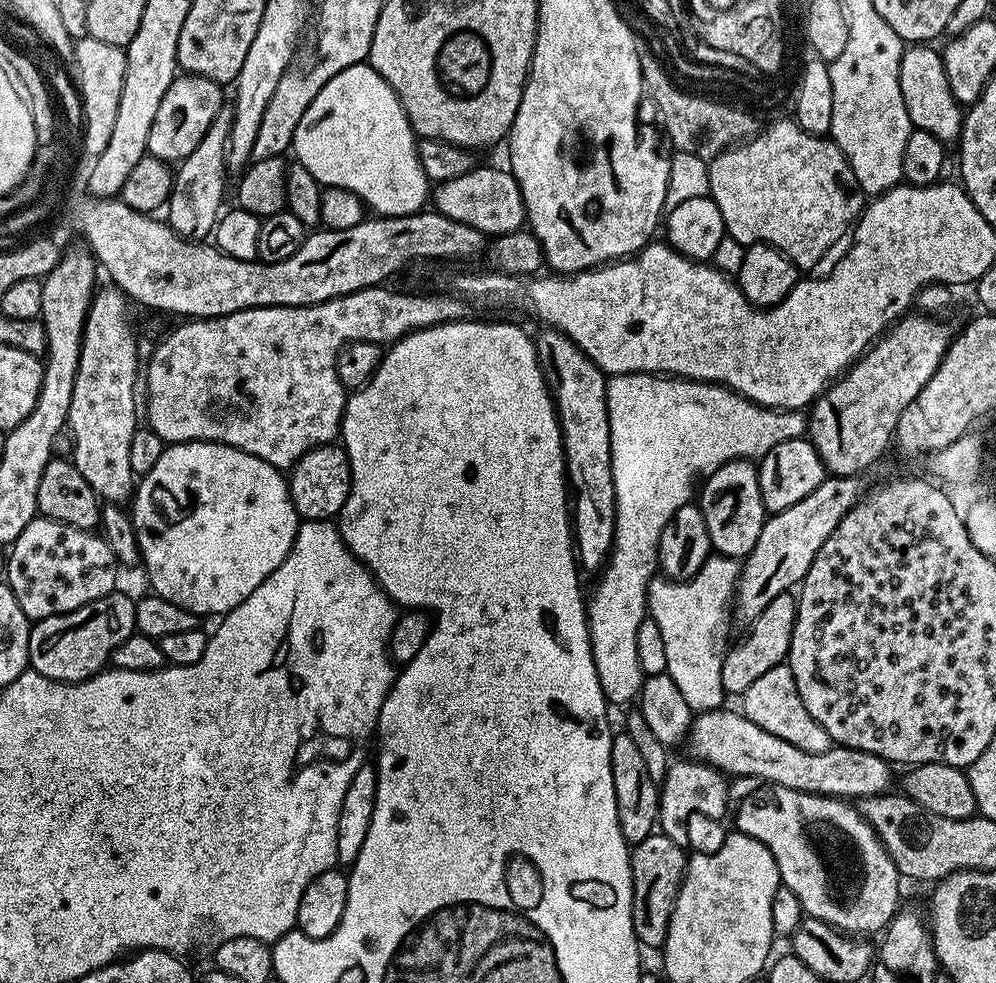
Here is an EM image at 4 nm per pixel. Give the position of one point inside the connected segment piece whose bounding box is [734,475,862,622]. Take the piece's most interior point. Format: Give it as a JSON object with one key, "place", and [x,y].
{"place":[790,540]}

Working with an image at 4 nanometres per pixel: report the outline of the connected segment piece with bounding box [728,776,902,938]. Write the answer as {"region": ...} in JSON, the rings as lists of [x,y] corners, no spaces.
{"region":[[[753,776],[735,777],[728,790],[728,799],[735,802],[735,831],[758,838],[758,842],[762,842],[766,850],[774,854],[780,883],[798,894],[805,917],[826,922],[831,928],[856,938],[871,937],[871,932],[883,933],[901,907],[902,877],[878,834],[868,825],[866,818],[862,818],[859,807],[852,805],[851,808],[848,805],[851,803],[844,798],[815,796],[813,792],[790,790],[790,786],[765,784]]]}

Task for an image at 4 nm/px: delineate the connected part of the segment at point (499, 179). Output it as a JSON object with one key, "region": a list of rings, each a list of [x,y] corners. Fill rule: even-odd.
{"region":[[[474,166],[466,174],[450,178],[450,182],[435,185],[434,208],[446,214],[446,218],[454,218],[454,222],[466,222],[466,226],[474,226],[474,230],[483,232],[488,238],[519,232],[526,224],[524,199],[518,182],[511,171],[504,169],[503,172],[500,168]]]}

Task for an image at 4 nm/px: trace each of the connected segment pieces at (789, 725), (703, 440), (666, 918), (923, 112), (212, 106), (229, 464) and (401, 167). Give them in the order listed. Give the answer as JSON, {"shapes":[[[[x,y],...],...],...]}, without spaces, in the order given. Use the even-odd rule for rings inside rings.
{"shapes":[[[[787,663],[774,666],[774,670],[766,670],[762,678],[751,684],[750,690],[742,693],[742,711],[744,717],[754,726],[762,726],[766,734],[774,734],[774,738],[782,738],[782,742],[790,742],[790,746],[798,746],[798,750],[806,750],[806,754],[822,754],[833,747],[830,734],[810,718],[810,710],[802,706],[802,698],[798,698],[798,686],[794,686],[794,674]]],[[[631,372],[621,376],[608,376],[608,389],[606,398],[608,399],[608,421],[610,422],[610,450],[612,451],[612,473],[614,474],[614,494],[616,495],[616,529],[614,530],[614,546],[608,556],[608,562],[599,573],[600,581],[596,584],[592,596],[587,597],[586,611],[588,614],[588,633],[592,643],[592,653],[594,654],[594,666],[598,670],[598,682],[604,691],[609,705],[628,704],[637,699],[640,694],[640,687],[644,685],[645,674],[642,666],[639,665],[637,637],[638,628],[642,626],[648,616],[648,586],[652,583],[658,572],[658,561],[660,558],[660,539],[662,530],[666,530],[666,522],[674,518],[674,510],[682,510],[682,506],[690,503],[694,496],[694,489],[697,487],[696,476],[706,478],[714,470],[718,470],[726,462],[731,460],[751,460],[759,461],[778,442],[790,442],[801,439],[808,430],[808,416],[800,410],[781,410],[779,408],[764,408],[761,404],[753,404],[745,396],[739,396],[731,388],[723,388],[721,384],[707,384],[701,380],[681,380],[663,374],[653,374],[651,372]]],[[[663,834],[648,836],[631,849],[632,857],[632,921],[637,944],[645,949],[663,949],[674,902],[688,870],[689,853],[685,845],[670,842]]],[[[908,46],[900,63],[900,85],[906,110],[910,114],[913,128],[930,130],[939,140],[956,142],[962,127],[962,105],[950,90],[948,75],[944,69],[944,58],[932,46]]],[[[177,75],[166,90],[158,114],[154,117],[153,126],[150,128],[147,155],[169,162],[185,160],[194,150],[194,146],[202,142],[206,130],[210,130],[210,122],[214,122],[220,109],[225,107],[224,92],[225,89],[221,85],[215,84],[205,76]]],[[[191,440],[185,444],[167,445],[162,458],[158,458],[154,465],[154,470],[139,477],[130,501],[130,515],[138,538],[142,568],[148,571],[148,580],[152,583],[151,591],[166,598],[166,602],[174,602],[174,606],[182,606],[182,610],[190,610],[201,618],[223,617],[242,602],[246,602],[246,598],[250,598],[250,594],[254,594],[254,590],[258,590],[258,586],[262,586],[262,582],[266,582],[266,578],[270,578],[270,574],[274,574],[274,570],[278,570],[278,566],[282,566],[282,562],[292,554],[292,546],[296,543],[296,531],[302,523],[288,493],[285,473],[281,469],[254,454],[232,448],[229,444],[211,444],[209,440]]],[[[365,62],[334,74],[334,78],[318,90],[314,102],[306,106],[306,114],[302,114],[302,122],[298,122],[298,130],[294,130],[291,151],[296,152],[295,163],[310,170],[321,186],[358,194],[361,202],[375,215],[409,216],[421,211],[427,205],[424,203],[430,200],[430,181],[416,153],[417,139],[392,87],[372,69],[371,64]]]]}

